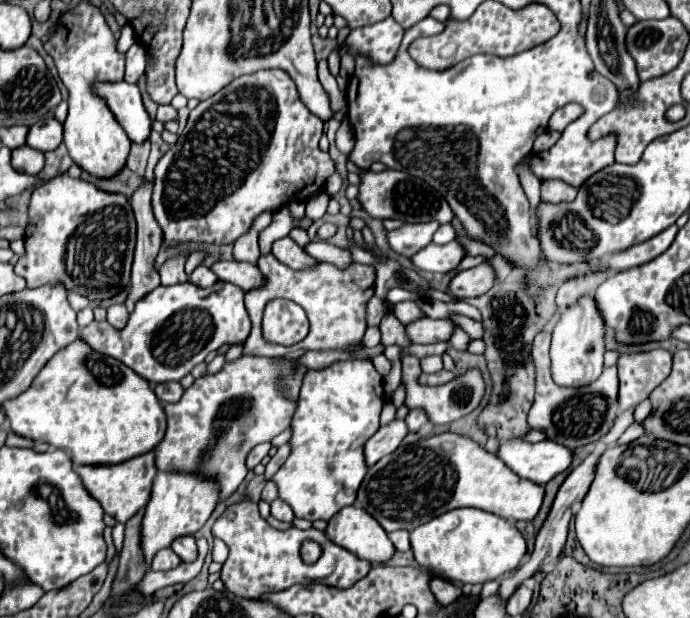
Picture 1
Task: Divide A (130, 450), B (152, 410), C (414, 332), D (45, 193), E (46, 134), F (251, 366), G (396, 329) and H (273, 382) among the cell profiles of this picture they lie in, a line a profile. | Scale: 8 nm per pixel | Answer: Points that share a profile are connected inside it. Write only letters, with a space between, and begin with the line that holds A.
A B
C
D
E
F H
G

